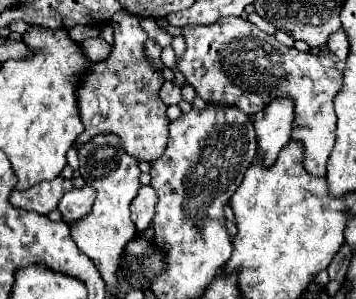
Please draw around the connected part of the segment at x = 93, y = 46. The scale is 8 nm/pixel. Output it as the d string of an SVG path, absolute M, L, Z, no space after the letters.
M87 38L87 40L81 40L79 46L81 46L83 54L87 54L87 58L91 62L105 60L111 54L111 50L113 50L113 46L107 44L103 38Z

